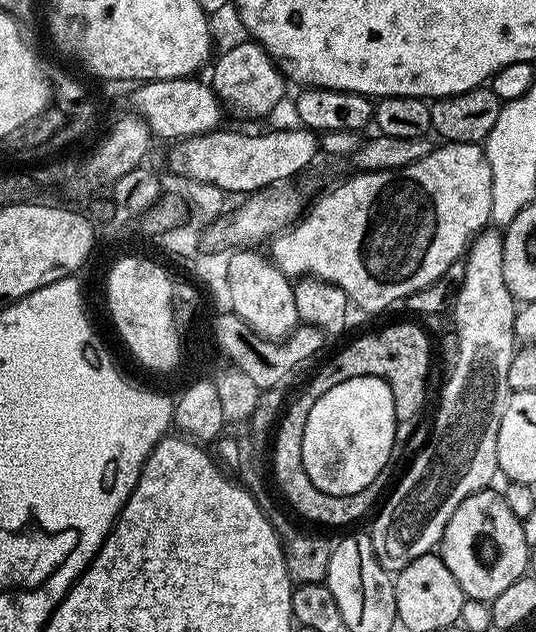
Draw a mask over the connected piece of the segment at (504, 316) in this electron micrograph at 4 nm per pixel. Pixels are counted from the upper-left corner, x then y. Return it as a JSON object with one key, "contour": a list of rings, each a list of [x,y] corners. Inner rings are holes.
{"contour":[[[488,229],[477,234],[463,260],[466,277],[454,304],[456,364],[452,376],[444,383],[432,436],[417,453],[400,484],[391,488],[392,496],[383,500],[384,508],[382,503],[370,528],[374,553],[390,573],[429,554],[443,537],[454,509],[466,497],[485,490],[498,475],[498,425],[502,413],[506,413],[510,394],[506,372],[518,346],[514,333],[518,301],[506,285],[502,269],[504,241],[495,233]]]}

